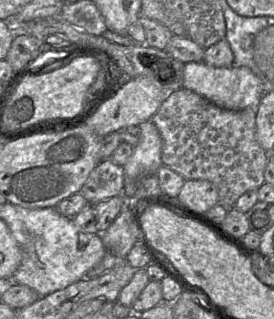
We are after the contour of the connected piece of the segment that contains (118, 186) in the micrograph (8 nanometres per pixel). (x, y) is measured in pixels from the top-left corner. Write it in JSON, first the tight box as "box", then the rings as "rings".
{"box":[79,158,124,205],"rings":[[[110,158],[102,160],[91,171],[79,193],[94,205],[99,201],[122,194],[124,188],[124,171]]]}

